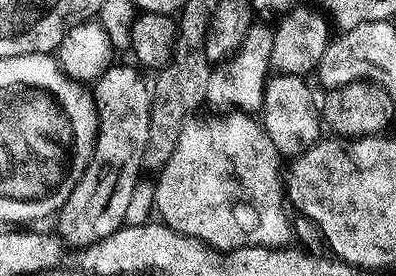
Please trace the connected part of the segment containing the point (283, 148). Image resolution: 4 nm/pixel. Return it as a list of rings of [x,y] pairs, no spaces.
[[[274,74],[272,78],[266,82],[265,96],[261,102],[259,112],[259,122],[265,128],[265,136],[275,145],[278,156],[296,157],[302,155],[307,149],[311,149],[317,144],[318,139],[323,135],[323,119],[319,114],[319,103],[313,100],[313,91],[308,87],[306,76],[304,75],[282,75]]]

